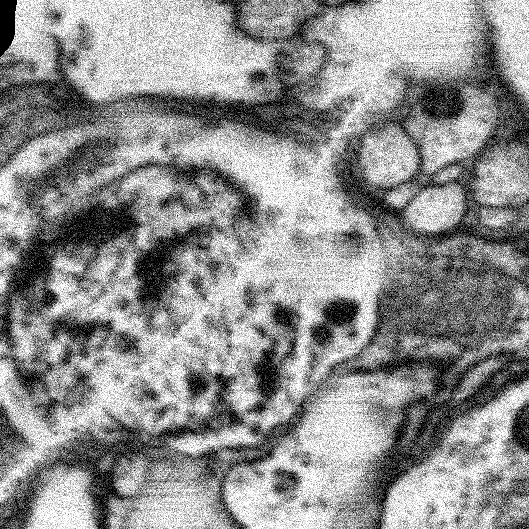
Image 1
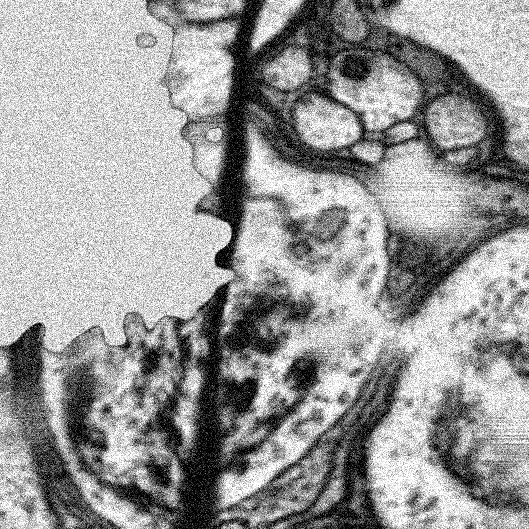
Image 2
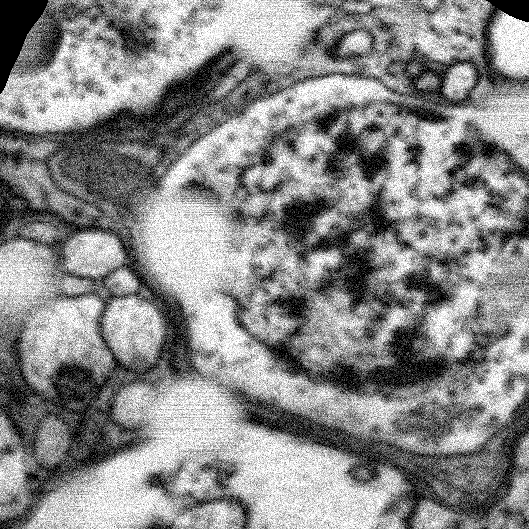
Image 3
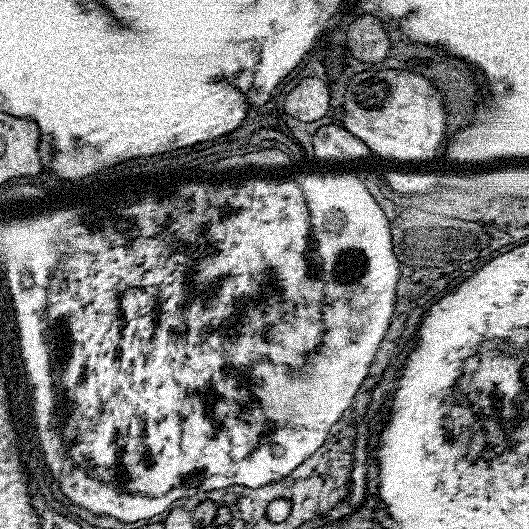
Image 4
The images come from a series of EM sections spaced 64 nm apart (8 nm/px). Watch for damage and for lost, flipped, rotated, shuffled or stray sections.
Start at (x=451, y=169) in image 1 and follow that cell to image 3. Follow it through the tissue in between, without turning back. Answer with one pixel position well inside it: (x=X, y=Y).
(x=70, y=284)

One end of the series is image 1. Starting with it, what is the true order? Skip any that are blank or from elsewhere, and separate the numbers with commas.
1, 3, 4, 2

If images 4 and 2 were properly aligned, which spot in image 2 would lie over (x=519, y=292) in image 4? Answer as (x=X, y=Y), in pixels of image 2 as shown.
(x=487, y=313)

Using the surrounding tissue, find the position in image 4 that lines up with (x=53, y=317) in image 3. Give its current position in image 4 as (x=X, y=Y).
(x=419, y=140)

